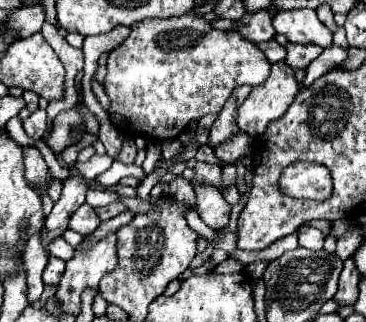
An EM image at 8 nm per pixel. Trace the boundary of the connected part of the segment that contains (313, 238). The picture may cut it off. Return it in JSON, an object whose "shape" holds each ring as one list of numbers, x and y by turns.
{"shape":[[306,225,298,231,298,241,300,241,300,247,304,247,304,249,320,251,324,247,324,239,326,239,326,235,316,227]]}

